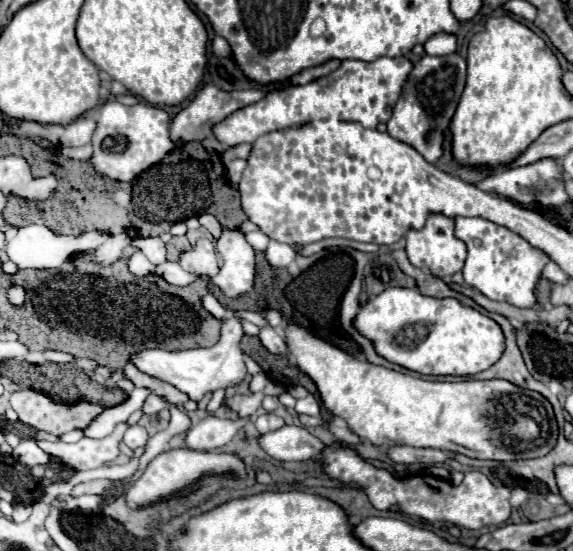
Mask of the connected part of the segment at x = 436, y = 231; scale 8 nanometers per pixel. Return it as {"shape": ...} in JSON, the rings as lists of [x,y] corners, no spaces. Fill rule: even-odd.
{"shape":[[[444,214],[428,216],[424,228],[410,230],[406,234],[406,254],[408,254],[408,260],[412,262],[412,266],[416,266],[416,268],[426,266],[438,278],[460,272],[460,268],[464,266],[464,260],[466,260],[464,242],[454,236],[454,220]]]}

